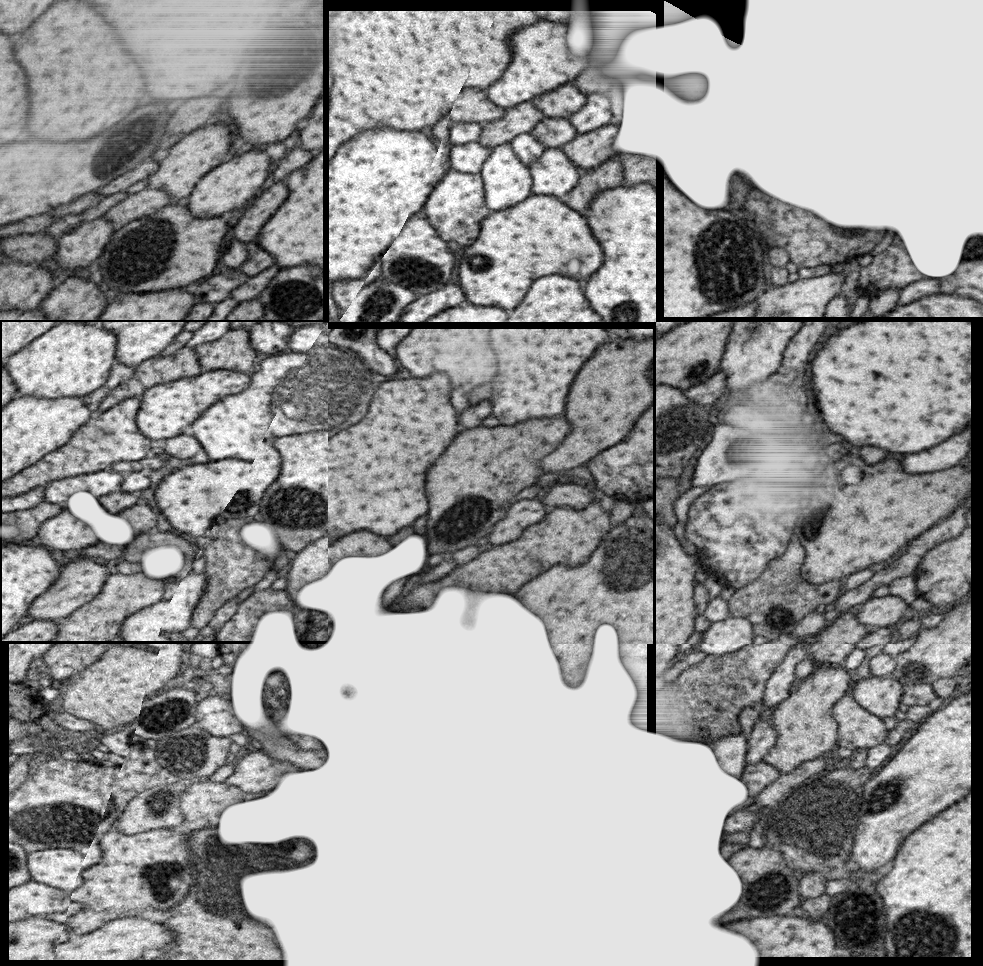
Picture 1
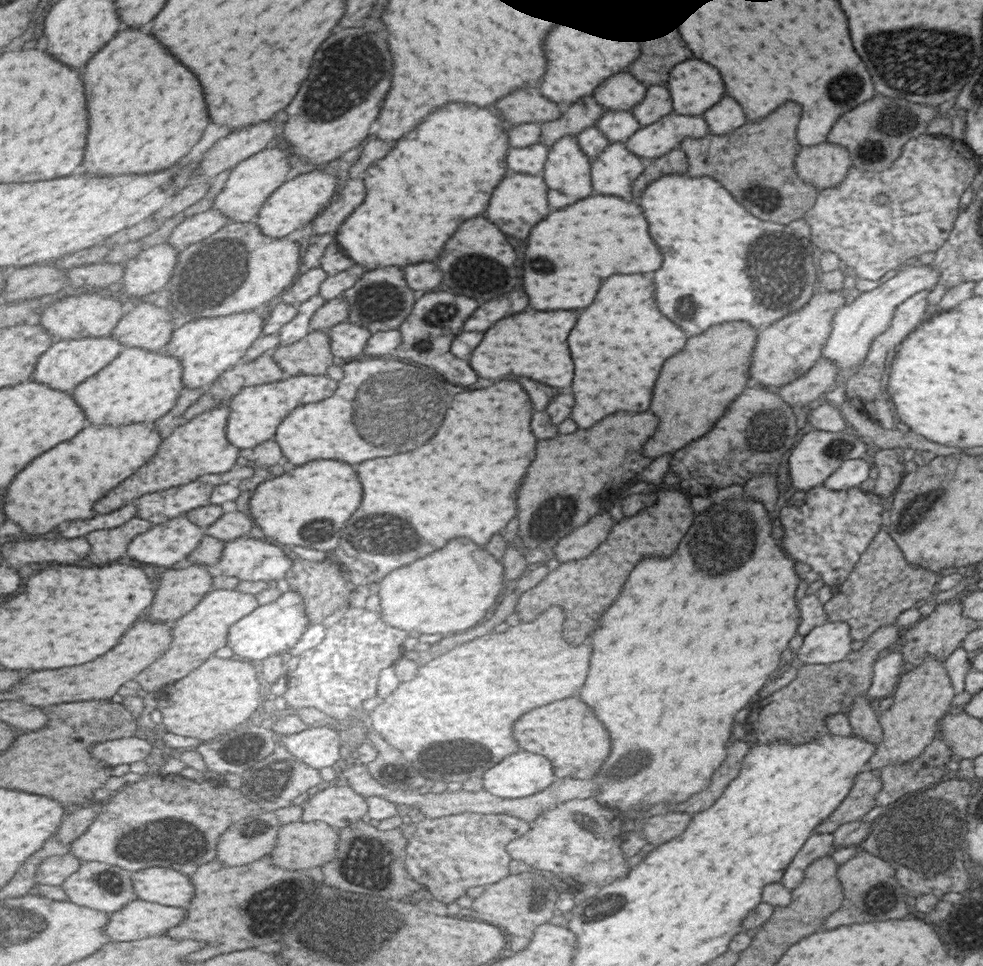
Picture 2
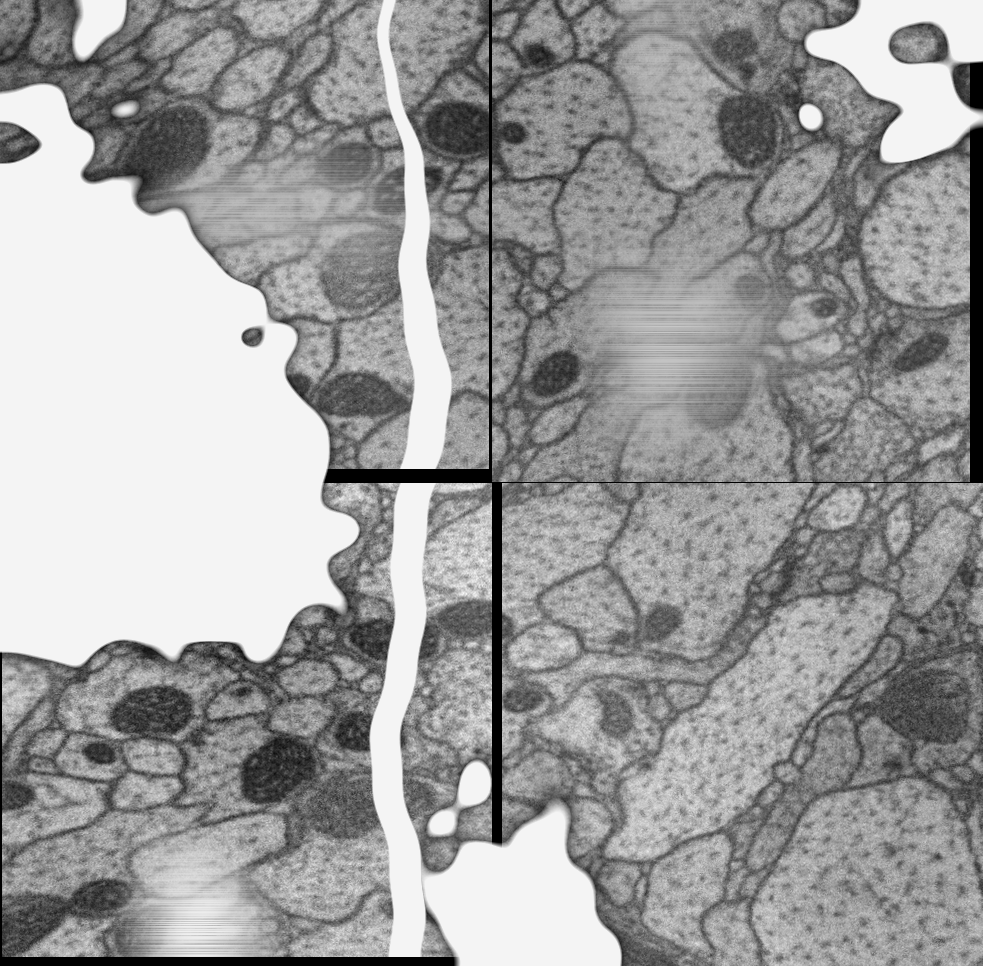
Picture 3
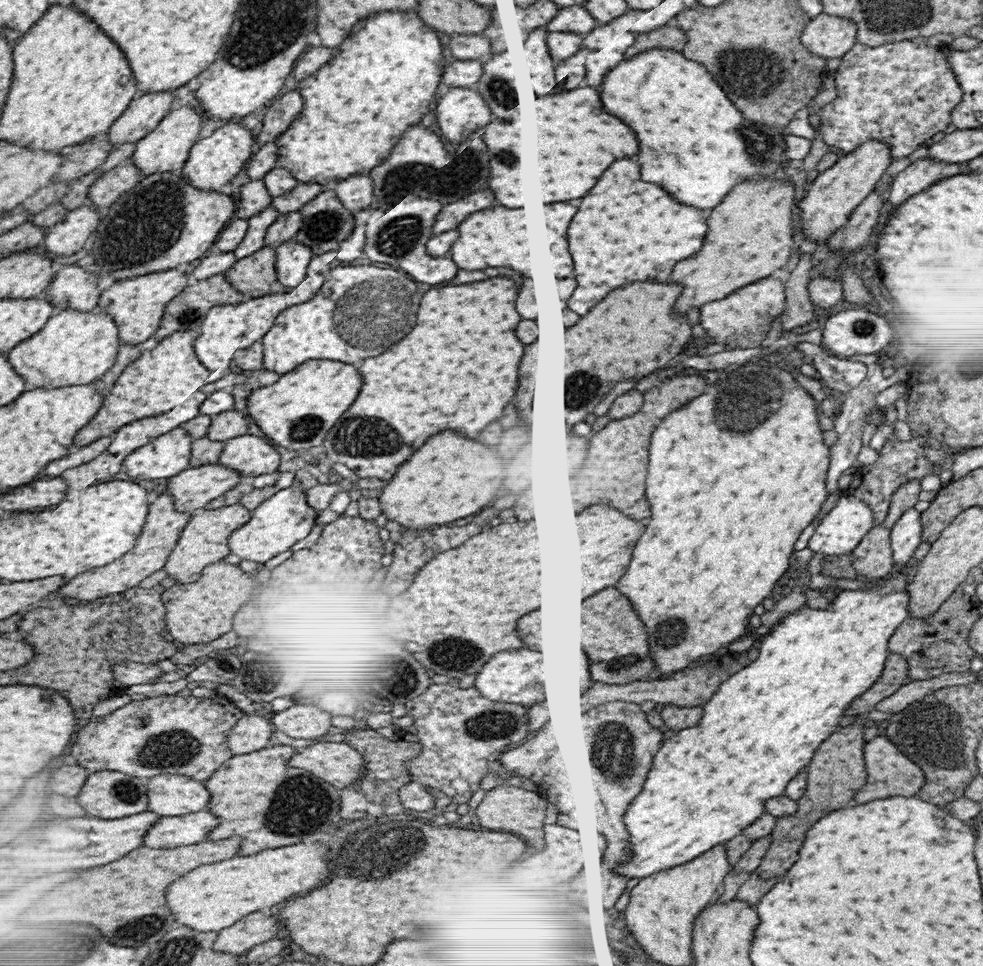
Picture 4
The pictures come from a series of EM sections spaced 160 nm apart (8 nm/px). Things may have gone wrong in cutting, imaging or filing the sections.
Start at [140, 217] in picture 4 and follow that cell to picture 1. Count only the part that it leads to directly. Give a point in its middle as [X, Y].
[170, 249]

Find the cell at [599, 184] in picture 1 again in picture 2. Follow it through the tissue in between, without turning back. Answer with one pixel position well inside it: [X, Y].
[674, 161]

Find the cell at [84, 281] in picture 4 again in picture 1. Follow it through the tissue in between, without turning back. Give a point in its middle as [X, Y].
[77, 302]

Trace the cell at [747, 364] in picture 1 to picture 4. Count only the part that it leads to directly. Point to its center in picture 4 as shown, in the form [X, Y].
[960, 146]

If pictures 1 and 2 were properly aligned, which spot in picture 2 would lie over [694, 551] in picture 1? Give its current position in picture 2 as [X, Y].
[788, 559]

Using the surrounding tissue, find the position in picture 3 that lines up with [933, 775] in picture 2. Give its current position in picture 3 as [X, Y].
[947, 641]

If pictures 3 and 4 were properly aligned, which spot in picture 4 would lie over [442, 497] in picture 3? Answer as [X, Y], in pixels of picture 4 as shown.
[413, 537]

